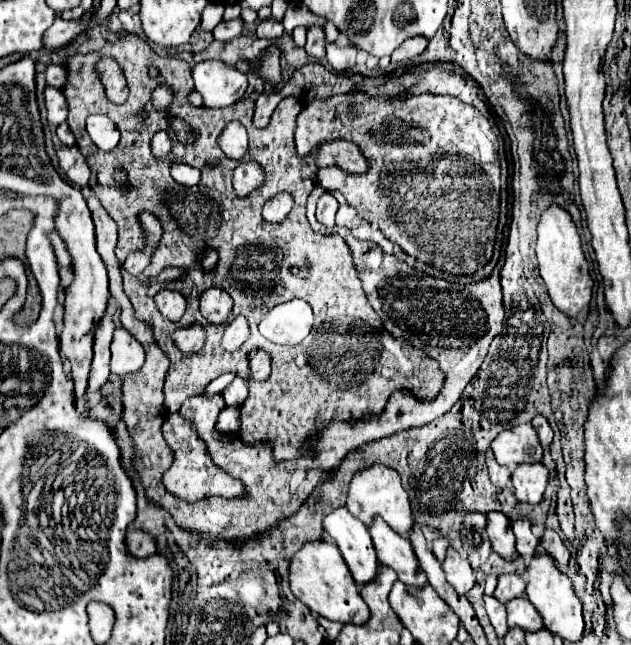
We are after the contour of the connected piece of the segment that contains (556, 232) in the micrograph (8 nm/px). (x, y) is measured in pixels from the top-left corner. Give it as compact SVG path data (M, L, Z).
M549 206L543 212L543 220L539 220L537 232L539 232L539 240L537 240L539 272L547 286L551 302L555 304L557 310L561 310L569 318L587 316L591 310L593 280L589 276L589 266L581 250L579 234L571 216L561 206Z

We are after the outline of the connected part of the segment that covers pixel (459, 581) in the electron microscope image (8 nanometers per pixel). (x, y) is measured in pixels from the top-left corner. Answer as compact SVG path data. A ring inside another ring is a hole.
M453 548L447 550L447 558L443 562L443 572L447 576L447 582L461 596L465 596L475 586L475 574L473 574L469 560Z

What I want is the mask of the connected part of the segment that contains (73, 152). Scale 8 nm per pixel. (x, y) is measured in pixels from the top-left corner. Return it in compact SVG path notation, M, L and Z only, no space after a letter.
M77 146L57 150L57 158L59 158L61 170L67 174L67 178L69 178L75 186L79 186L79 188L87 186L87 180L89 180L89 176L91 176L91 170L89 170L89 166L87 166L85 156L79 152Z

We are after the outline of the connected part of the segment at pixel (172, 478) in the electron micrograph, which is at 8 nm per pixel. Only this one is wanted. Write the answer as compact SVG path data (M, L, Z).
M169 414L163 422L163 438L167 440L169 448L173 450L173 464L171 468L163 474L163 486L169 494L187 500L187 502L199 502L203 498L209 496L221 496L221 498L243 498L245 496L245 486L241 480L233 478L231 474L227 474L221 466L217 466L211 456L209 450L205 446L205 442L199 438L195 424L181 418L179 414Z

